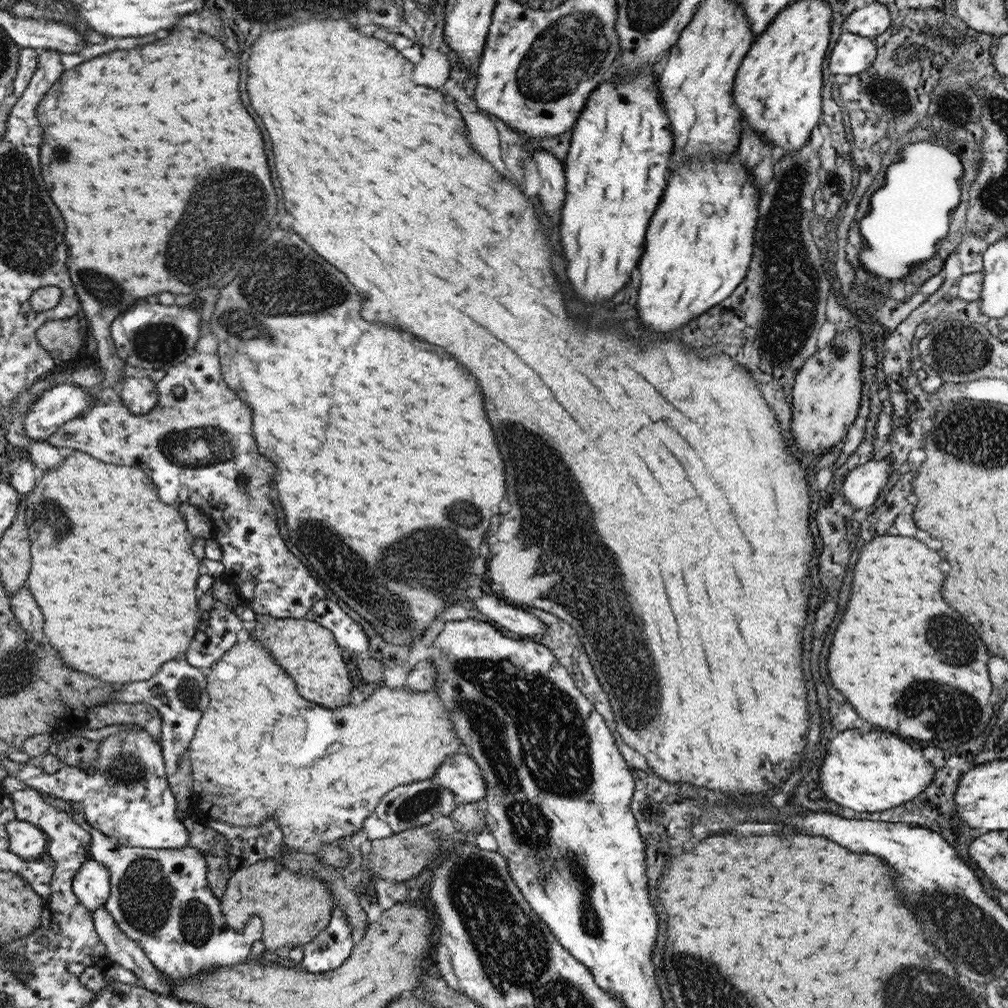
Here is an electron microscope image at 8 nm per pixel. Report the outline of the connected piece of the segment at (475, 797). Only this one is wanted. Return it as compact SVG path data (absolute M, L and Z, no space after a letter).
M463 753L449 756L434 777L462 803L476 803L486 797L486 782L478 761Z

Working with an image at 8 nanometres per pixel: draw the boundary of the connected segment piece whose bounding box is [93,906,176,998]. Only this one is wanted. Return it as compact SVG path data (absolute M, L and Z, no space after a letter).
M100 906L93 916L96 932L107 948L103 965L120 964L122 968L131 970L144 988L156 994L176 998L171 993L171 986L159 975L157 968L144 954L140 945L118 928L116 921L104 906Z

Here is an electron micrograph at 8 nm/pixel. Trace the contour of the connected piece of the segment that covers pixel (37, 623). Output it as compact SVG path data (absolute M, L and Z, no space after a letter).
M27 586L20 587L20 590L12 595L12 608L15 609L16 618L26 634L35 641L42 642L42 638L44 638L44 632L42 632L44 618L42 616L44 614L40 612L40 608L38 608L36 600L32 598Z

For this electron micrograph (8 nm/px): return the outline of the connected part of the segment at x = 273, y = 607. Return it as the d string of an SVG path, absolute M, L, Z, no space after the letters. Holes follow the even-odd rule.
M218 352L194 353L184 362L165 371L165 377L159 382L160 402L154 410L146 414L132 413L115 388L106 388L100 399L96 399L94 406L84 415L65 423L45 441L58 448L70 447L75 451L86 451L110 464L144 469L156 484L160 484L160 496L164 496L168 504L193 504L214 521L214 538L222 547L223 573L230 576L246 606L257 615L304 619L312 605L325 598L325 592L306 570L306 566L293 553L288 552L280 536L276 510L270 504L272 498L268 496L276 466L256 448L251 406L225 380ZM178 386L184 390L182 396L176 396L174 392Z

